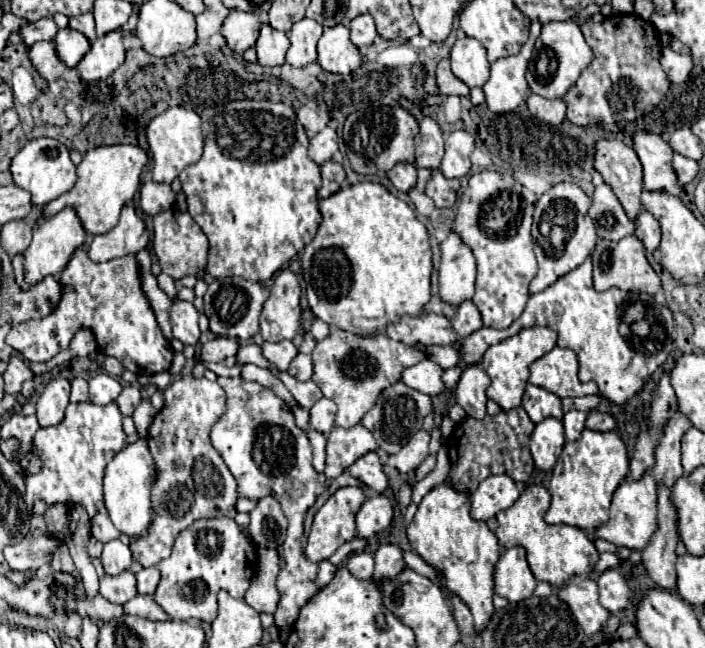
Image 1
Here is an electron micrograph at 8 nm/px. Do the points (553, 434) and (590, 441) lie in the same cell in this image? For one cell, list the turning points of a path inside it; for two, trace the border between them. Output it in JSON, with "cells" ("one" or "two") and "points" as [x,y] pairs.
{"cells":"two","points":[[549,475],[551,471],[553,471],[554,466],[556,465],[558,458],[560,457],[560,454],[562,454],[563,452],[564,444],[567,441]]}

